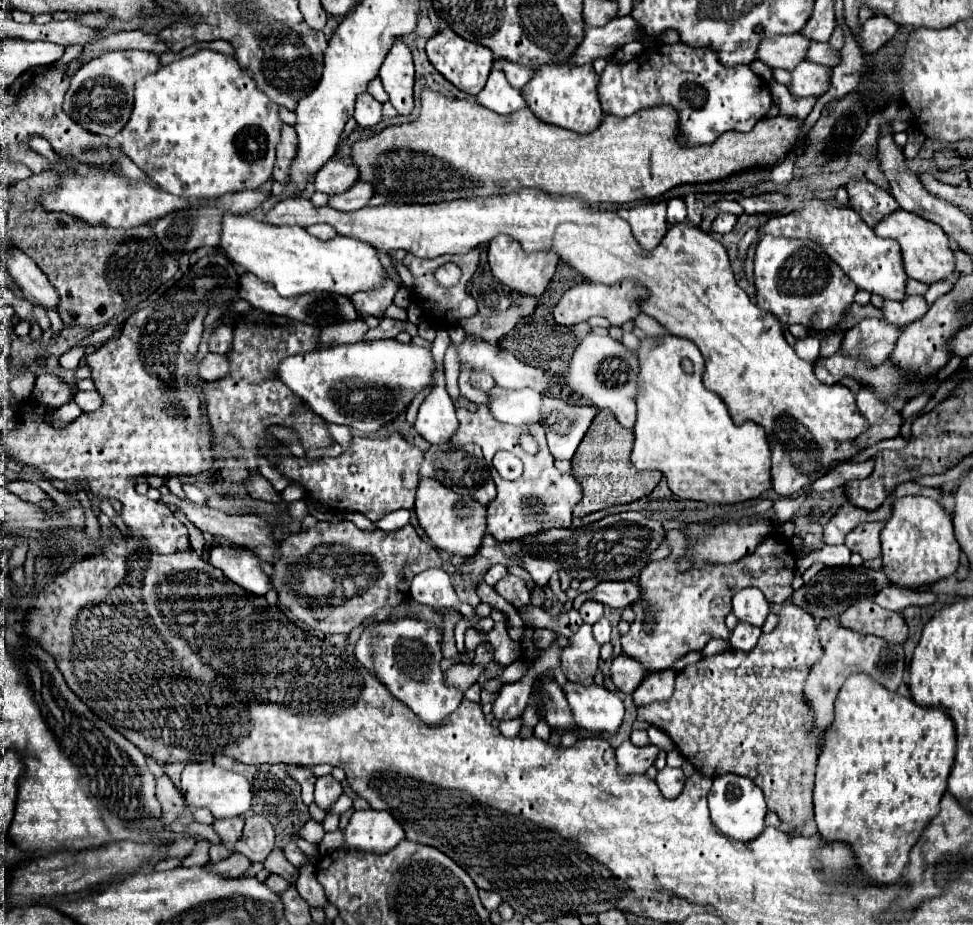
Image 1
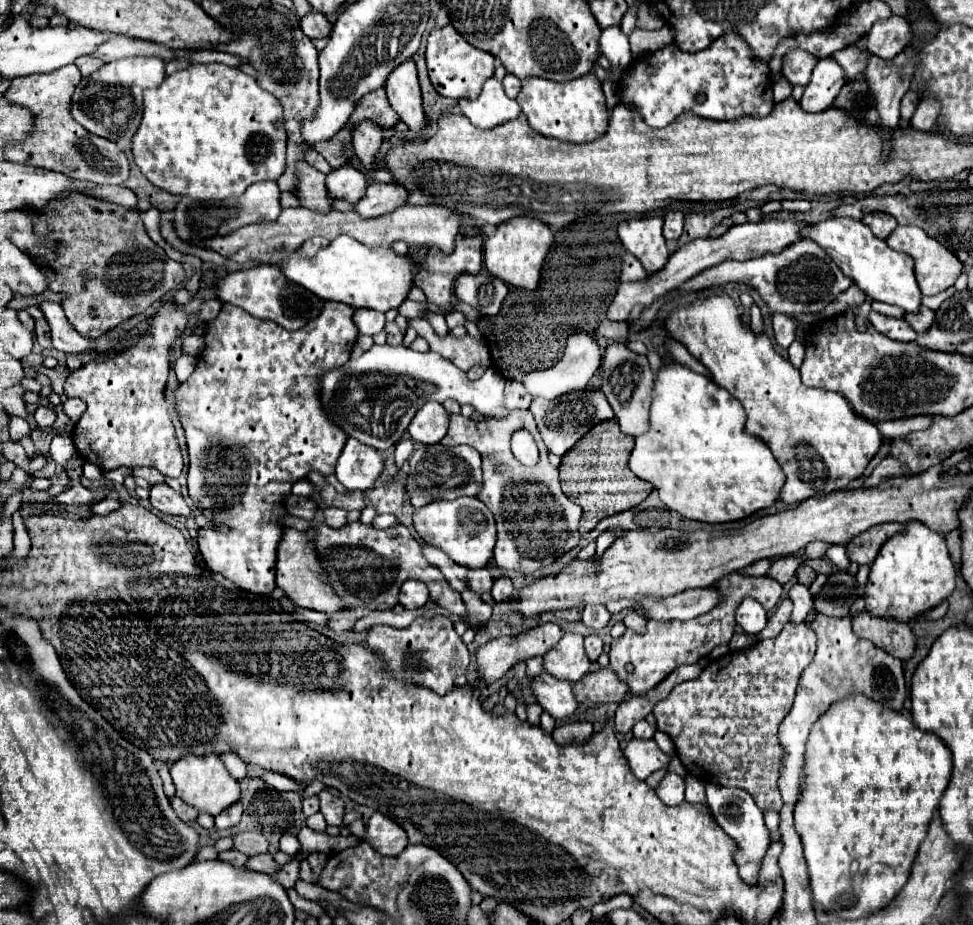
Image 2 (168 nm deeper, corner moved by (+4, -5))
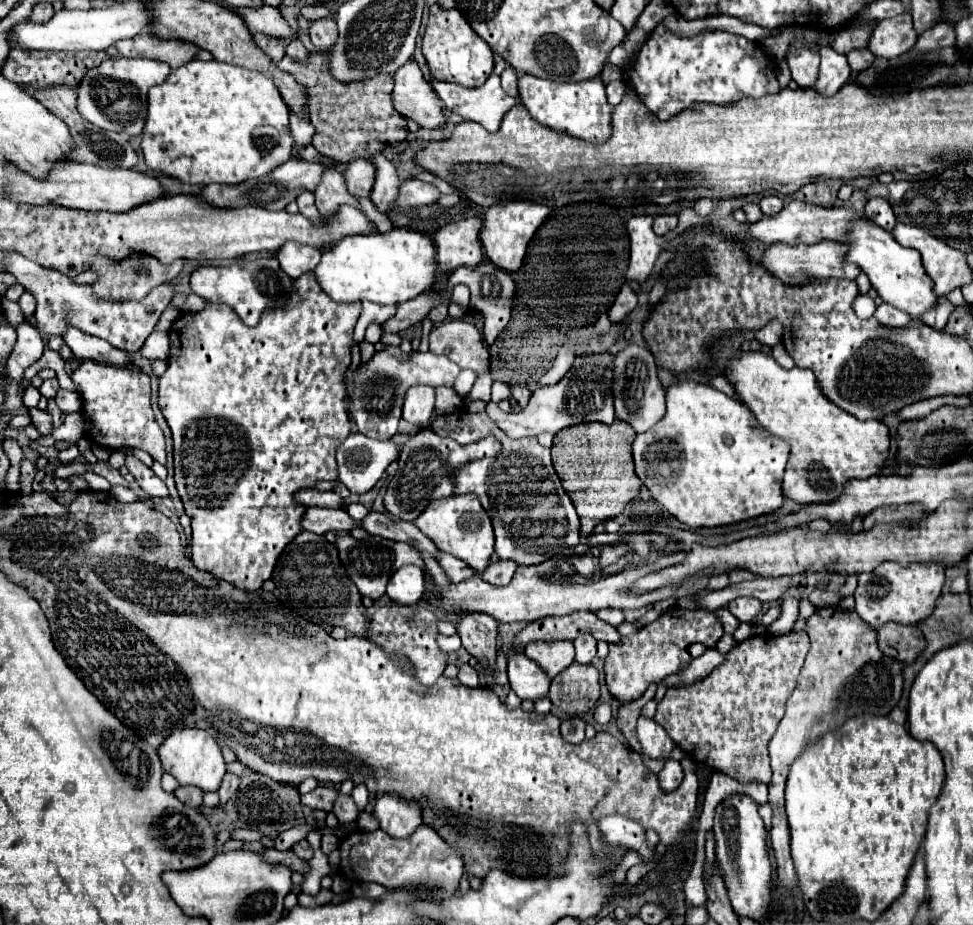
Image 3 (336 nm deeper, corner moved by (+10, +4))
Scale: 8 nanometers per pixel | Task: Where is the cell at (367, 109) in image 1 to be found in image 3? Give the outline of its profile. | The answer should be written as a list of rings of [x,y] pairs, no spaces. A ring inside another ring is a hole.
[[[375,154],[373,164],[377,166],[377,178],[371,192],[371,202],[381,214],[389,214],[393,202],[397,200],[399,178],[397,178],[395,166],[383,154]]]

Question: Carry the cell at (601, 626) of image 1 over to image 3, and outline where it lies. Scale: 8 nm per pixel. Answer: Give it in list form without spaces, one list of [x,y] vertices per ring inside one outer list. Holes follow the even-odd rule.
[[[581,634],[575,640],[575,652],[577,652],[575,660],[579,664],[589,664],[597,654],[597,640],[591,634]]]

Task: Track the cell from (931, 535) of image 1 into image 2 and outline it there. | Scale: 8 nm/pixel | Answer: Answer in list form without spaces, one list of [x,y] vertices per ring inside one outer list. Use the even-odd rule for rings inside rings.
[[[909,521],[905,523],[905,531],[893,535],[887,539],[887,543],[883,543],[877,559],[873,561],[867,581],[865,609],[871,615],[907,623],[945,601],[953,589],[955,565],[947,551],[945,537],[919,521]]]

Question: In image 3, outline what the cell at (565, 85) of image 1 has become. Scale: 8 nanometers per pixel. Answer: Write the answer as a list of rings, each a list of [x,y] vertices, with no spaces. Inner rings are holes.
[[[521,74],[519,94],[529,114],[543,126],[549,126],[553,130],[565,132],[569,136],[575,136],[593,144],[603,144],[611,136],[613,108],[607,102],[605,84],[601,82],[601,78],[593,78],[587,82],[553,82],[553,80],[541,80],[529,74]]]

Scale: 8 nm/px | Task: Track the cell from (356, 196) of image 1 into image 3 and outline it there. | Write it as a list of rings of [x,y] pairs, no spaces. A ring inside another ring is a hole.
[[[409,180],[405,184],[401,184],[399,188],[399,198],[395,202],[395,206],[425,206],[425,204],[435,204],[439,200],[441,192],[437,190],[437,186],[421,182],[421,180]]]

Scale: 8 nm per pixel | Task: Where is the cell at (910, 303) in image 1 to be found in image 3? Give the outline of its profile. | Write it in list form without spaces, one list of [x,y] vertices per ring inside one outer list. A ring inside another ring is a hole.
[[[939,298],[939,304],[937,304],[933,310],[925,312],[921,320],[923,320],[925,324],[937,328],[937,330],[943,330],[943,328],[945,328],[945,322],[949,320],[949,316],[951,316],[953,310],[955,310],[955,306],[953,306],[947,298]]]

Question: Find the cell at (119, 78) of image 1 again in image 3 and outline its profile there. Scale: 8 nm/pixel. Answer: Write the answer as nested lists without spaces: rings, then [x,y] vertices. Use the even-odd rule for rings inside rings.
[[[109,58],[97,68],[91,68],[79,84],[79,112],[91,124],[103,130],[125,132],[129,136],[143,134],[147,118],[147,92],[151,86],[165,82],[171,68],[165,62],[145,58]]]

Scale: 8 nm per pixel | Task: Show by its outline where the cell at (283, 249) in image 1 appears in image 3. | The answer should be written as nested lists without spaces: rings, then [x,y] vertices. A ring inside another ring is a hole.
[[[391,228],[385,234],[373,232],[343,238],[321,256],[315,274],[321,288],[337,302],[369,300],[375,304],[401,304],[431,290],[439,270],[435,244],[429,236],[409,228]]]

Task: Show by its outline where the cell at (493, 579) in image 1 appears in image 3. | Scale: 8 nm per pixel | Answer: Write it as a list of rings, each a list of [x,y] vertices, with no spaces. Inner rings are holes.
[[[441,552],[441,554],[437,554],[437,558],[435,558],[437,562],[439,562],[439,566],[443,568],[443,572],[447,574],[447,578],[451,580],[451,582],[463,582],[463,580],[467,580],[467,578],[471,578],[475,572],[463,562],[463,560],[459,560],[459,558],[455,558],[455,556],[451,556],[451,554],[445,554],[445,552]]]

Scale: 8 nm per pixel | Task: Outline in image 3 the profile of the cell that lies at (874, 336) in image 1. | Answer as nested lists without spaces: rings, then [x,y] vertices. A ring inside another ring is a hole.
[[[883,302],[881,306],[877,306],[875,318],[877,318],[881,324],[889,326],[889,328],[903,328],[903,326],[907,326],[909,320],[911,320],[903,310],[897,310],[895,306],[889,306],[887,302]]]

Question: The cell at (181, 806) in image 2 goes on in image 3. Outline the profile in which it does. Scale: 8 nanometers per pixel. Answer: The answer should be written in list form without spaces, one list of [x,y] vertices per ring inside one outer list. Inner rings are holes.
[[[181,786],[175,790],[175,796],[191,808],[199,808],[203,804],[203,790],[197,786]]]

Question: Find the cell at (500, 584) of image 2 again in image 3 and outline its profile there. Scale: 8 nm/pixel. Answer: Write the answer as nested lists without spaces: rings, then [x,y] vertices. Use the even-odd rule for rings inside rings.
[[[499,560],[499,562],[491,562],[489,568],[481,574],[481,578],[485,578],[485,582],[489,584],[507,584],[513,578],[515,570],[517,570],[515,562]]]

